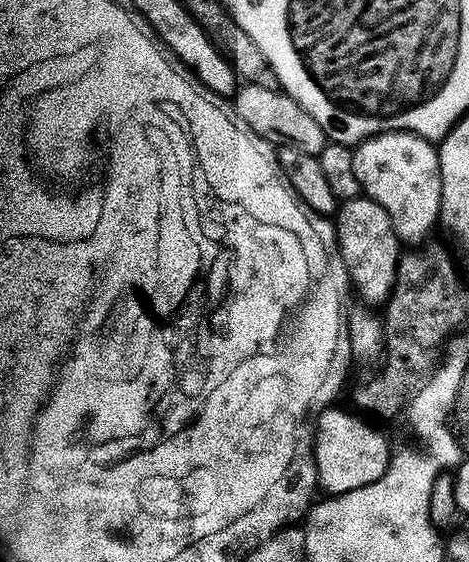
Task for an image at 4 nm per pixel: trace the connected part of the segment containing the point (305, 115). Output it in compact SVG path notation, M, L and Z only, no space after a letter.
M245 84L236 91L233 100L240 125L250 135L260 139L262 143L264 143L263 141L270 142L270 147L299 148L299 152L319 156L327 145L323 128L319 128L319 120L315 120L315 116L311 116L311 112L307 112L307 108L300 106L290 94L284 93L280 89L272 90Z

